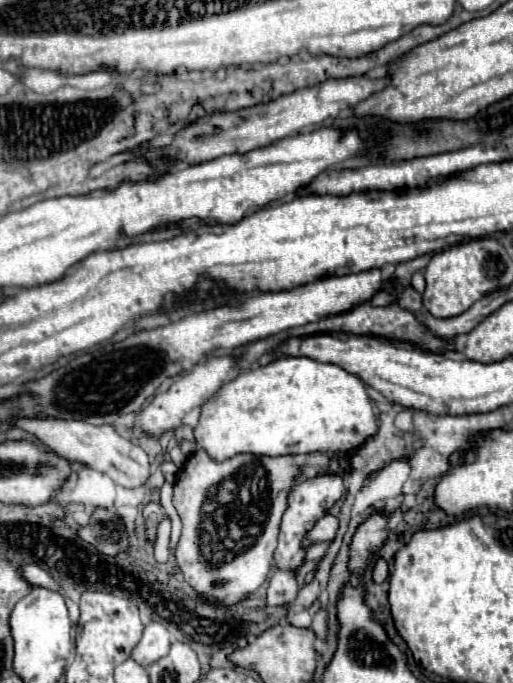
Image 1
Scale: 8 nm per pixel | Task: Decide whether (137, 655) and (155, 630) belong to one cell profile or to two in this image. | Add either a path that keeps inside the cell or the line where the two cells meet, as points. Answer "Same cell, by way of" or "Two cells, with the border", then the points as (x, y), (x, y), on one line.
Same cell, by way of (143, 646)

